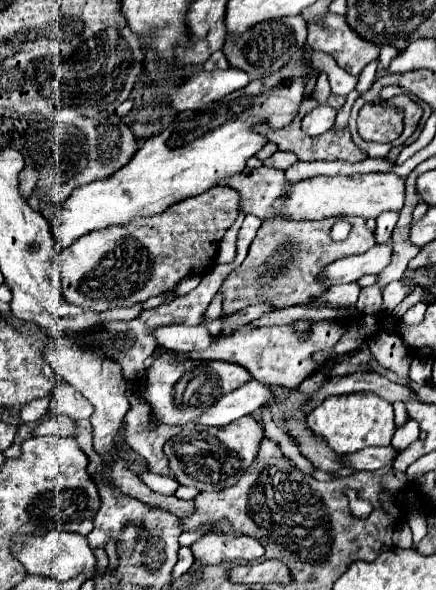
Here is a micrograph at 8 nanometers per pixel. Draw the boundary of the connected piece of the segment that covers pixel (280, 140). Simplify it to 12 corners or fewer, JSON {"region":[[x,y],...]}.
{"region":[[306,97],[296,123],[264,131],[278,149],[300,161],[364,161],[348,129],[332,129],[308,137],[300,119],[316,107]]}

